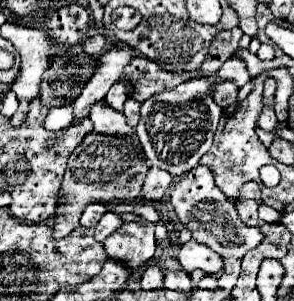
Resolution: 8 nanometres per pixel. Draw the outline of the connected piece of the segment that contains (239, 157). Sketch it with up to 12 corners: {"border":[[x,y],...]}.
{"border":[[266,73],[222,111],[200,165],[236,201],[266,163],[278,165],[254,133]]}

